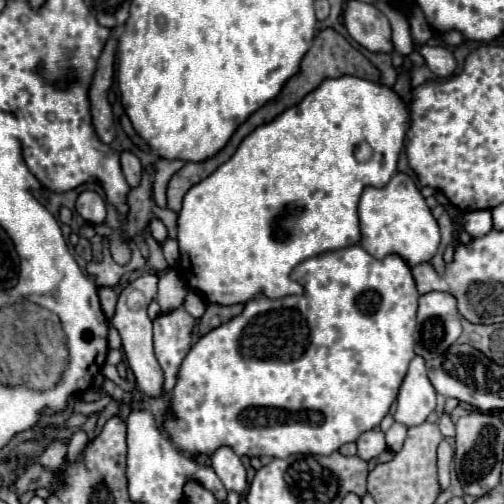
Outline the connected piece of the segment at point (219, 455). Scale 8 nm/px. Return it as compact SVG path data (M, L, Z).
M223 446L223 448L215 450L211 454L211 468L221 478L227 492L237 492L237 494L247 492L249 482L247 482L245 466L241 464L239 456L231 448Z

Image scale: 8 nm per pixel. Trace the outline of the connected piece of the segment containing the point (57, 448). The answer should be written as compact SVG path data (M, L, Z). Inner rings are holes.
M55 440L39 458L39 464L49 470L49 472L59 472L61 464L65 462L65 450L67 450L67 442Z

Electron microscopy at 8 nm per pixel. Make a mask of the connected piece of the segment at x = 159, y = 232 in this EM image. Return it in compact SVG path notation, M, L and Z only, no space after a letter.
M153 218L153 220L151 220L149 230L151 230L153 238L155 238L159 244L161 244L161 242L167 238L167 230L165 230L165 226L163 226L163 222L161 222L159 218Z

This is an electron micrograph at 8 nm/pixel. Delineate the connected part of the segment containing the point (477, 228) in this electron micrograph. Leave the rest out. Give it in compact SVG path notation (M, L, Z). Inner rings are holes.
M473 210L473 212L465 212L463 228L465 228L473 238L485 236L485 234L493 228L491 212L489 212L489 210Z

